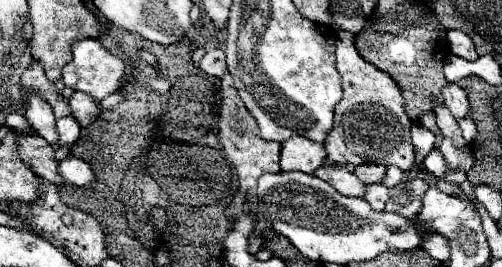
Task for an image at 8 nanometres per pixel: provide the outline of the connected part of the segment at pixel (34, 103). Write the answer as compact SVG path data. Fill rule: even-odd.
M31 93L25 117L37 129L37 135L43 137L49 145L55 145L59 141L57 127L55 127L55 115L51 111L51 105L45 99Z

